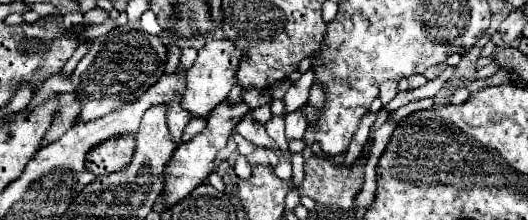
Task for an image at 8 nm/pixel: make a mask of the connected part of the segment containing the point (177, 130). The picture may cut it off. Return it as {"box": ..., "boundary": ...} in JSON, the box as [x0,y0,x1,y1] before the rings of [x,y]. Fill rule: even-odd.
{"box":[169,100,191,144],"boundary":[[[175,100],[173,102],[173,108],[169,108],[169,132],[175,140],[175,144],[181,144],[181,136],[183,136],[183,130],[185,126],[189,124],[191,116],[189,112],[185,112],[181,106],[179,106],[181,100]]]}

